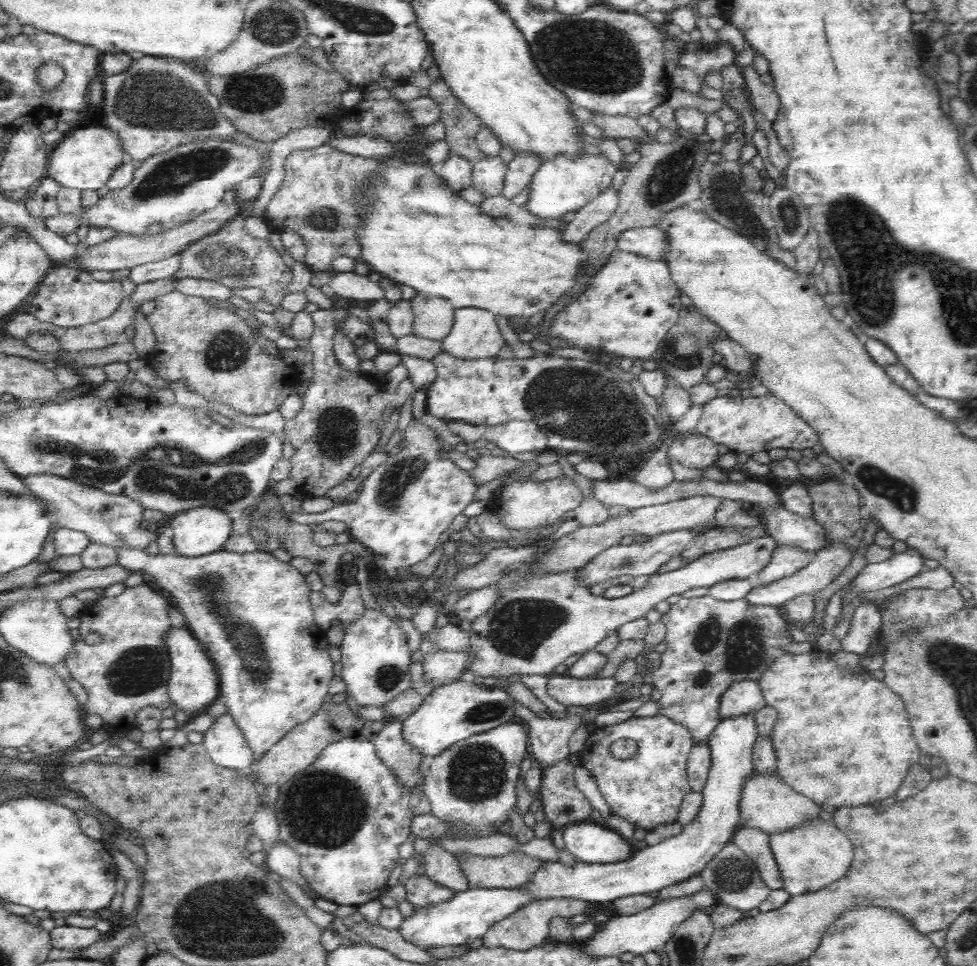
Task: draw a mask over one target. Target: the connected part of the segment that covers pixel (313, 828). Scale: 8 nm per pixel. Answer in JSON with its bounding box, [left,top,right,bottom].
[276,732,415,906]

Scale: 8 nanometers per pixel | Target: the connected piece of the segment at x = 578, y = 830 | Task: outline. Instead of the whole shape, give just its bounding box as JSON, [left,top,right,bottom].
[563,821,632,863]

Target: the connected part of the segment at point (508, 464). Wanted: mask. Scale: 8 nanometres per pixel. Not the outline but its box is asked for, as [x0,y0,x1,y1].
[471,453,525,484]

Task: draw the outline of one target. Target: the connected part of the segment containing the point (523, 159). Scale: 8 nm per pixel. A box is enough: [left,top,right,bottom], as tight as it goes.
[501,153,540,200]

